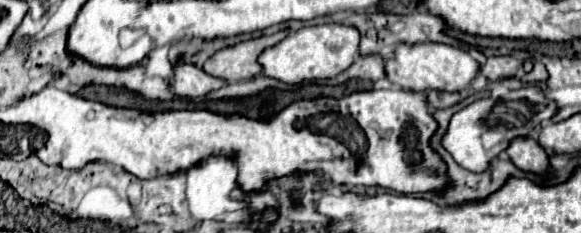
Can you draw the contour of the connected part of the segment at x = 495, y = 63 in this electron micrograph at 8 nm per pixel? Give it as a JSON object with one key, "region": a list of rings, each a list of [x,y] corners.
{"region":[[[491,56],[491,58],[487,58],[485,64],[481,64],[479,72],[485,78],[497,80],[501,76],[513,76],[519,68],[521,68],[521,62],[513,56]]]}

